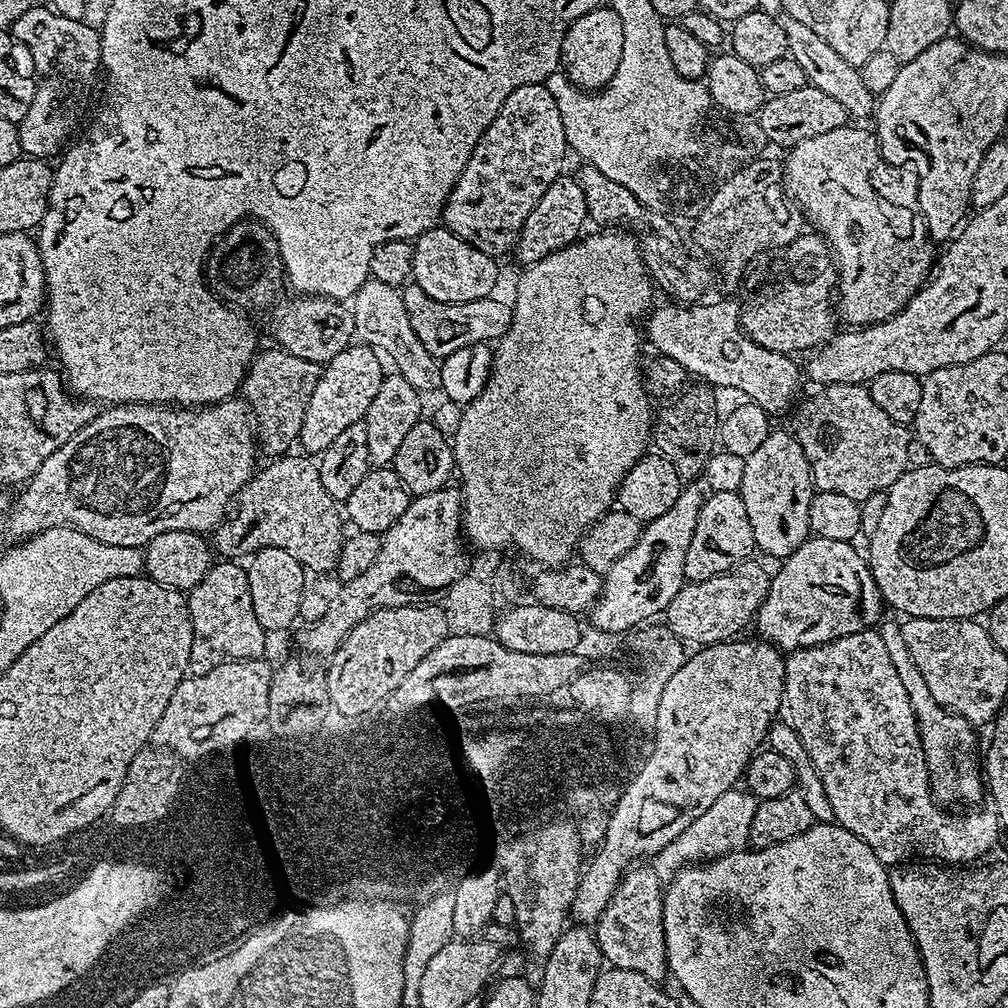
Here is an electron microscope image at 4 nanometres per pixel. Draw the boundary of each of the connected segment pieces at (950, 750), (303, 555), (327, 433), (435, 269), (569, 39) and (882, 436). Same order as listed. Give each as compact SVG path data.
M886 618L877 625L876 631L885 643L886 654L889 655L890 662L893 663L894 670L897 671L898 678L901 679L902 686L909 695L910 706L914 710L916 723L919 726L919 738L924 757L928 762L929 775L933 778L933 795L943 803L966 802L968 806L979 805L976 803L984 796L982 774L977 759L975 762L968 754L976 740L975 729L964 716L952 713L934 698L933 692L928 689L916 662L910 655L901 628L902 625L898 620Z
M285 454L273 459L265 468L263 465L246 486L242 486L234 501L234 514L221 520L211 533L210 540L217 557L236 562L241 559L239 556L251 558L264 548L281 548L286 550L286 554L298 558L300 565L309 573L335 573L346 535L341 509L340 512L336 509L339 508L338 501L330 498L330 494L326 494L326 486L322 486L319 463L308 454L294 455Z
M353 342L342 354L334 354L328 364L323 365L314 394L306 405L303 415L298 444L305 453L319 454L325 452L350 426L361 423L370 410L370 402L374 402L374 394L378 394L378 386L382 386L386 369L380 365L381 357L377 349L368 347L363 342Z
M437 226L426 230L416 237L412 250L411 279L430 298L440 303L464 303L491 297L496 292L496 279L500 276L497 261L458 238L449 228Z
M611 6L591 8L568 28L560 51L562 71L572 83L585 90L605 88L622 62L622 18Z
M825 384L816 393L801 406L796 412L796 428L794 427L794 435L796 441L802 446L802 450L806 454L806 462L812 471L813 485L821 492L833 492L834 494L846 494L846 498L854 498L858 502L866 501L876 492L884 492L891 488L894 482L898 482L898 478L909 467L908 461L908 440L910 444L910 432L905 425L895 424L890 418L890 414L878 407L878 402L874 402L874 398L869 394L867 387L862 384Z

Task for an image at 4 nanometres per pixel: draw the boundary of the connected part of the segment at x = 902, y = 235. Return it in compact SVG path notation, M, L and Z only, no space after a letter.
M847 124L838 127L836 130L830 130L829 133L820 134L815 138L806 138L803 142L798 142L792 149L787 151L782 166L784 173L784 183L787 191L790 193L791 199L795 201L801 212L804 213L807 223L812 224L817 233L823 236L825 241L830 245L831 255L836 255L834 259L834 272L838 277L838 316L841 321L844 320L848 326L867 326L869 324L880 324L886 318L890 318L894 314L898 314L910 302L910 298L914 298L915 294L926 281L929 279L930 273L934 268L934 252L932 256L933 241L928 234L928 227L924 221L924 215L920 209L920 199L918 198L918 190L920 189L920 179L911 169L901 165L895 165L886 162L881 154L880 143L878 143L875 133L862 128L854 127L854 124Z

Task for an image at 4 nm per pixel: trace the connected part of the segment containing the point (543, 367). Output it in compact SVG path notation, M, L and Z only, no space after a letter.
M596 230L593 236L585 235L562 250L546 254L538 262L523 269L516 284L516 300L511 301L513 321L503 337L495 341L492 353L492 373L478 398L463 405L460 421L456 424L456 440L451 441L454 468L464 475L462 487L462 522L465 535L480 550L504 550L511 546L517 553L524 553L540 566L563 566L573 559L584 533L592 523L613 507L625 474L646 455L650 437L654 432L654 408L648 405L646 376L640 372L640 340L642 321L653 307L654 283L643 264L640 240L628 230Z

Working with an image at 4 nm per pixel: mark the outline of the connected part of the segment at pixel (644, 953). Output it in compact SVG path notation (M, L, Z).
M640 866L629 867L627 871L625 871L624 875L621 876L620 884L614 890L614 894L610 898L610 902L604 908L604 913L600 916L600 919L596 921L594 925L596 945L600 947L601 953L608 954L608 952L612 952L611 963L615 965L615 967L621 968L622 970L634 970L635 972L637 972L638 974L642 974L646 978L650 978L651 980L660 982L663 981L663 976L667 977L669 975L668 959L666 958L666 950L664 949L664 896L662 893L662 883L660 884L659 878L656 877L650 869L636 867Z

